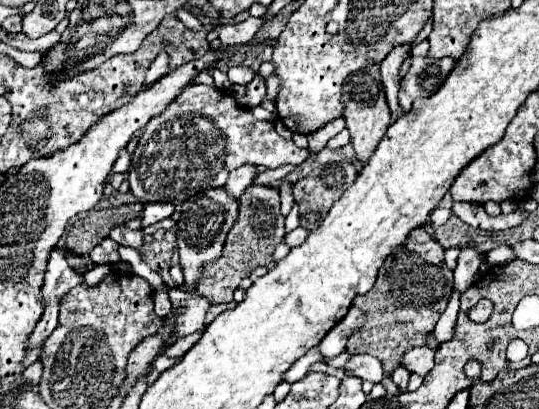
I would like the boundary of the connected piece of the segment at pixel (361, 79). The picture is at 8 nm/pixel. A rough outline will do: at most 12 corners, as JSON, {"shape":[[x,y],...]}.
{"shape":[[379,65],[349,75],[345,121],[365,163],[391,125]]}

